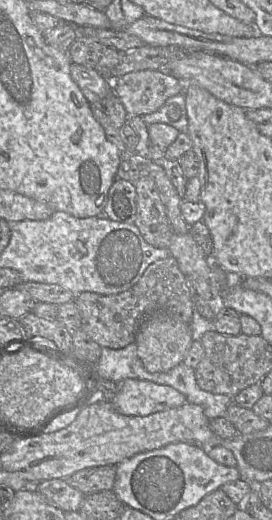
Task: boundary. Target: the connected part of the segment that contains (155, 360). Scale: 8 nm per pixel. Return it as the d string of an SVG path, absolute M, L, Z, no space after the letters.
M156 313L142 323L135 344L144 368L156 373L182 363L192 341L190 324L171 314Z

